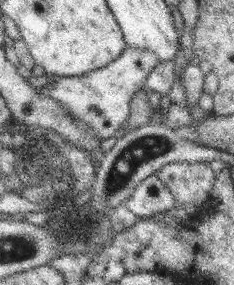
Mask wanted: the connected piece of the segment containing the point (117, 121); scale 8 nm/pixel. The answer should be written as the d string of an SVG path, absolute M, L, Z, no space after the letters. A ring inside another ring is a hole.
M127 46L116 60L105 67L80 76L58 76L57 81L49 82L39 89L39 93L63 105L76 120L86 123L95 137L102 142L130 123L133 94L143 89L147 76L157 64L155 52Z

